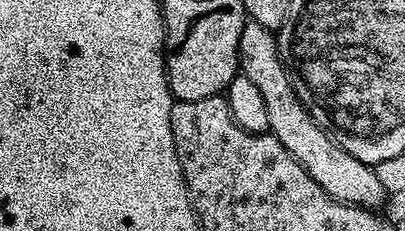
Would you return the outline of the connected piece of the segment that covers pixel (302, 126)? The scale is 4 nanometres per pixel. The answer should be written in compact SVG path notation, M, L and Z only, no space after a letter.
M246 19L243 32L239 34L239 72L251 78L255 87L263 94L263 103L267 105L267 122L269 132L291 155L307 170L307 174L332 200L343 200L347 204L355 204L359 208L376 209L376 204L387 200L383 186L379 186L379 178L375 178L370 165L359 162L359 158L351 158L347 150L343 150L329 135L322 125L309 114L308 107L297 101L293 93L295 89L291 73L281 60L277 49L277 37L274 29L259 26L259 22Z

